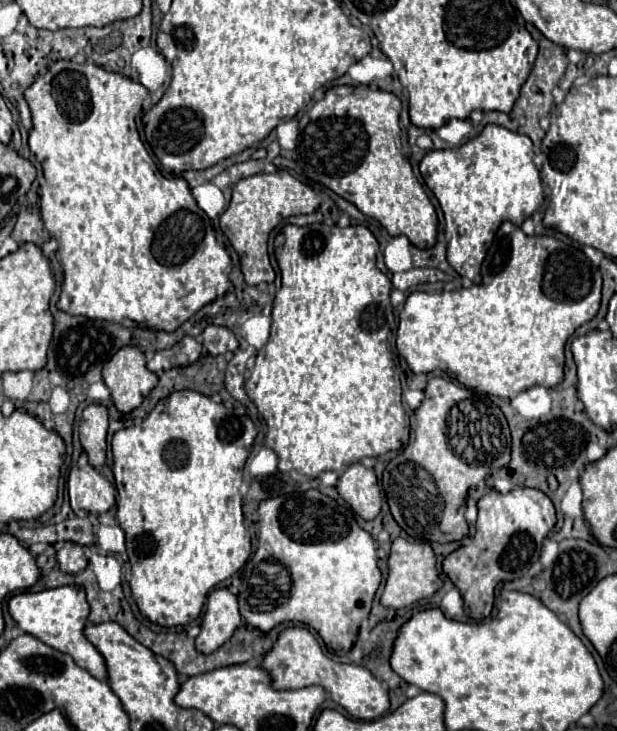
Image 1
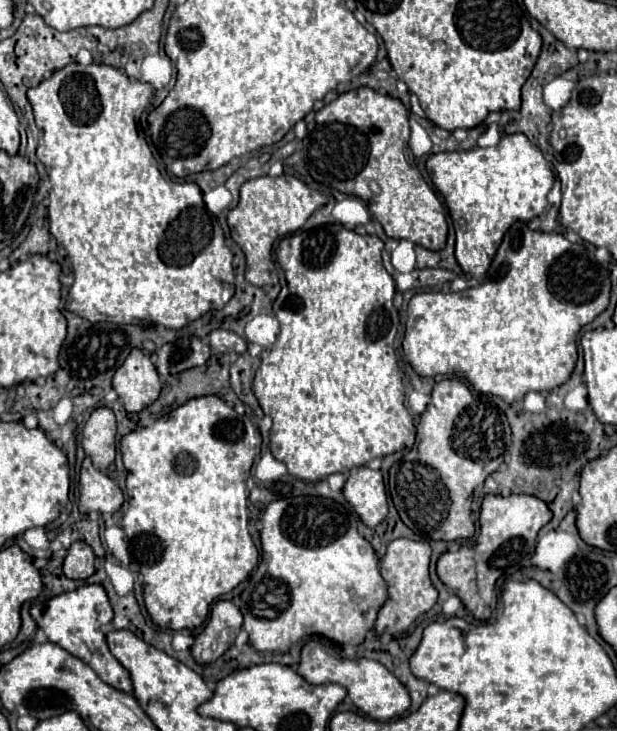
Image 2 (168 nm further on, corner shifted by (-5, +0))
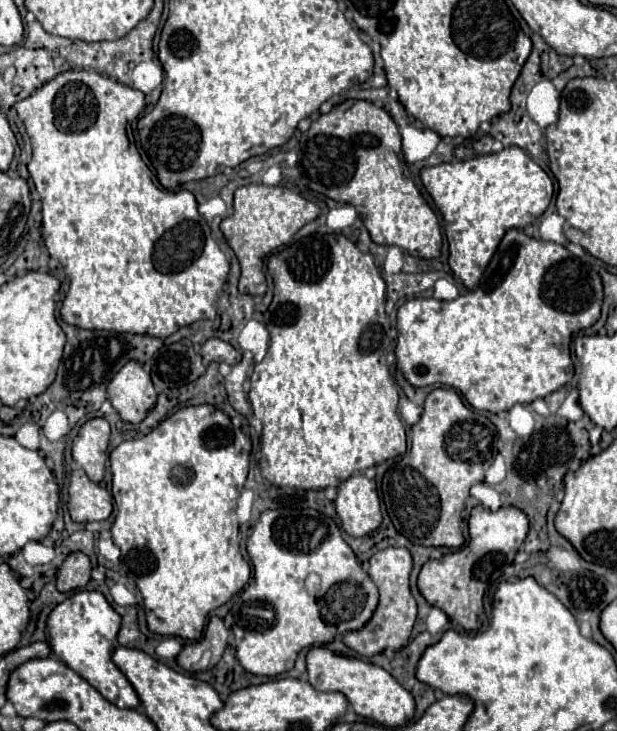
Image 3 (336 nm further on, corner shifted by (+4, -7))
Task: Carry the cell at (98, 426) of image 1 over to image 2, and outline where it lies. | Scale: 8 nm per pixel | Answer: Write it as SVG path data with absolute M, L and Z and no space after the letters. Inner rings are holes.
M109 407L95 409L83 427L83 449L101 471L115 459L115 433L115 415Z

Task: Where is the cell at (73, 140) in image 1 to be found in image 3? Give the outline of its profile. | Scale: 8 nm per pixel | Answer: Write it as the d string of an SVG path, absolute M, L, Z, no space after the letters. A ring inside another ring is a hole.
M70 70L62 72L48 84L44 84L40 90L36 90L32 96L26 100L20 100L16 104L18 116L24 122L24 128L30 136L34 156L28 164L28 172L36 184L36 192L40 194L42 200L42 238L44 244L50 252L52 258L60 262L64 268L66 276L70 278L70 292L64 298L60 316L66 324L78 326L78 328L88 328L88 330L112 330L112 332L124 332L130 334L148 334L156 338L166 338L174 334L182 326L190 326L196 320L216 318L216 308L218 308L218 296L222 294L230 264L220 250L220 246L212 240L210 236L210 226L204 222L204 218L198 214L198 204L193 194L188 190L180 192L166 192L156 188L152 182L153 174L144 164L141 155L136 147L132 133L131 123L138 118L140 112L144 110L144 94L140 90L134 90L130 86L124 86L112 78L106 78L96 72L84 72L84 70Z

